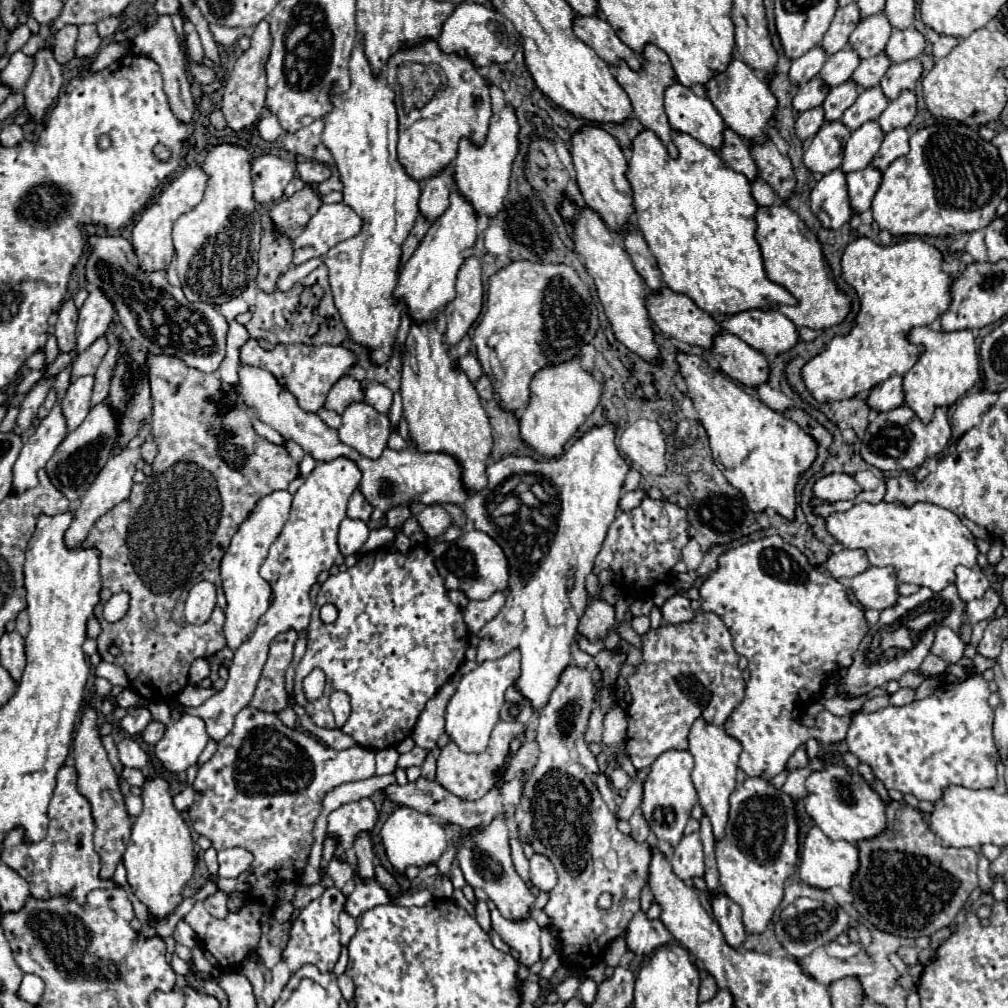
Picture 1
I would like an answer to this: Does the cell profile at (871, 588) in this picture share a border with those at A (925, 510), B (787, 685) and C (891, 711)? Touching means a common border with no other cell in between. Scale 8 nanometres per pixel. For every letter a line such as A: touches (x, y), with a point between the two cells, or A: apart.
A: touches (888, 565)
B: touches (859, 604)
C: apart

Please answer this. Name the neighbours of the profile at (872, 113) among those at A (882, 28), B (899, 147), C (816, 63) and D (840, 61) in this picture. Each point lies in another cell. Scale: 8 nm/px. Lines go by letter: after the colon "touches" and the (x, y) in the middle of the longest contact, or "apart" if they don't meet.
A: apart
B: apart
C: apart
D: apart

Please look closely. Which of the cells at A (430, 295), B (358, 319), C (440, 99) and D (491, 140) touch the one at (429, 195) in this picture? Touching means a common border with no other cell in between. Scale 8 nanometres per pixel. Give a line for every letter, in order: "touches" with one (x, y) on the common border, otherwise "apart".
A: touches (446, 207)
B: touches (419, 198)
C: touches (436, 173)
D: touches (453, 176)

